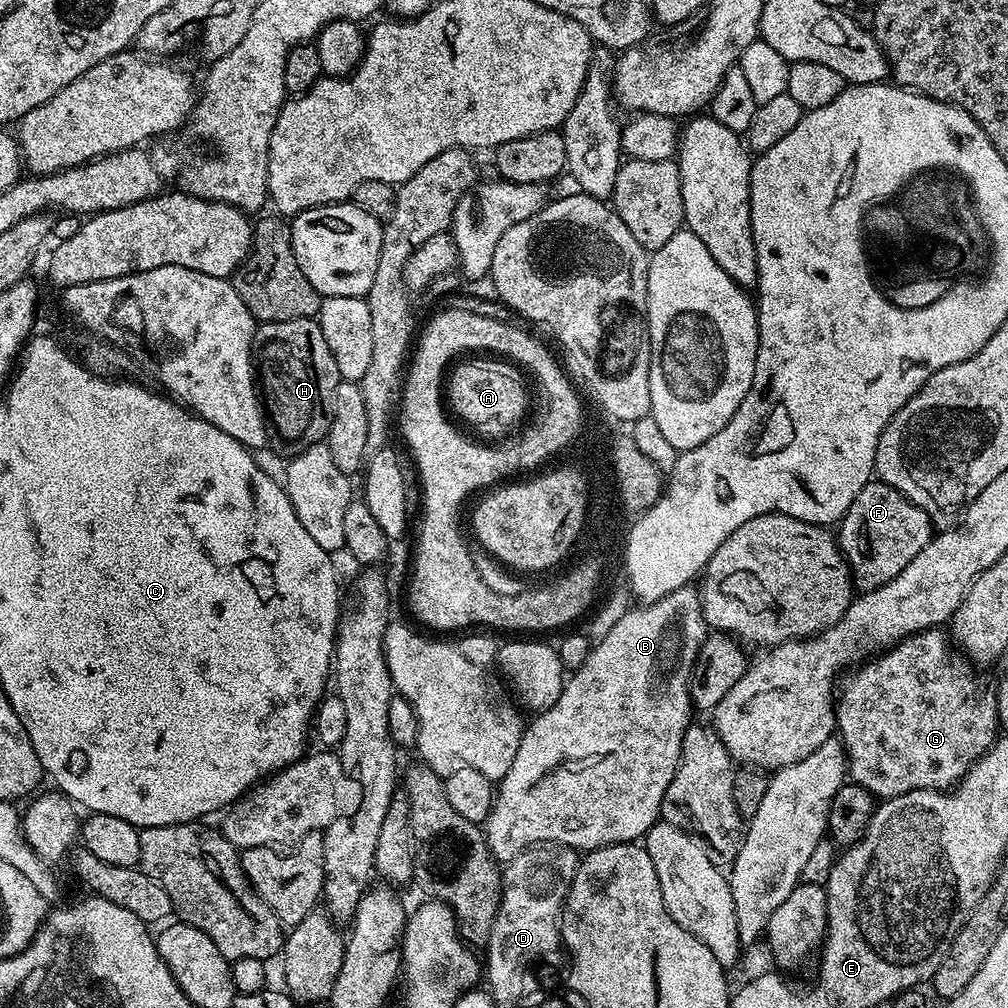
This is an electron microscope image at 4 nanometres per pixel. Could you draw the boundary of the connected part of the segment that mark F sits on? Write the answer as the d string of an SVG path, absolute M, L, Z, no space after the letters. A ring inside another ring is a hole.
M879 478L858 490L858 498L850 502L850 510L838 521L839 528L840 550L860 592L873 592L878 586L898 578L898 574L922 554L934 535L934 525L928 515Z

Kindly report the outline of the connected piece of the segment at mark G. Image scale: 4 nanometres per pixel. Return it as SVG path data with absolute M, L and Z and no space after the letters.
M929 628L927 632L916 632L912 636L907 636L905 640L899 640L887 650L865 659L859 666L853 667L843 677L843 679L845 678L844 685L841 688L839 685L838 699L834 704L836 714L834 728L838 733L840 743L844 746L846 772L851 783L865 788L873 798L887 798L898 794L906 794L910 790L926 790L927 788L951 790L960 783L960 779L970 770L970 766L976 763L998 739L1000 715L996 709L995 691L991 687L983 688L976 681L976 676L972 673L974 671L973 665L959 651L954 650L949 637L945 633L943 636L942 633L943 631L940 628Z

